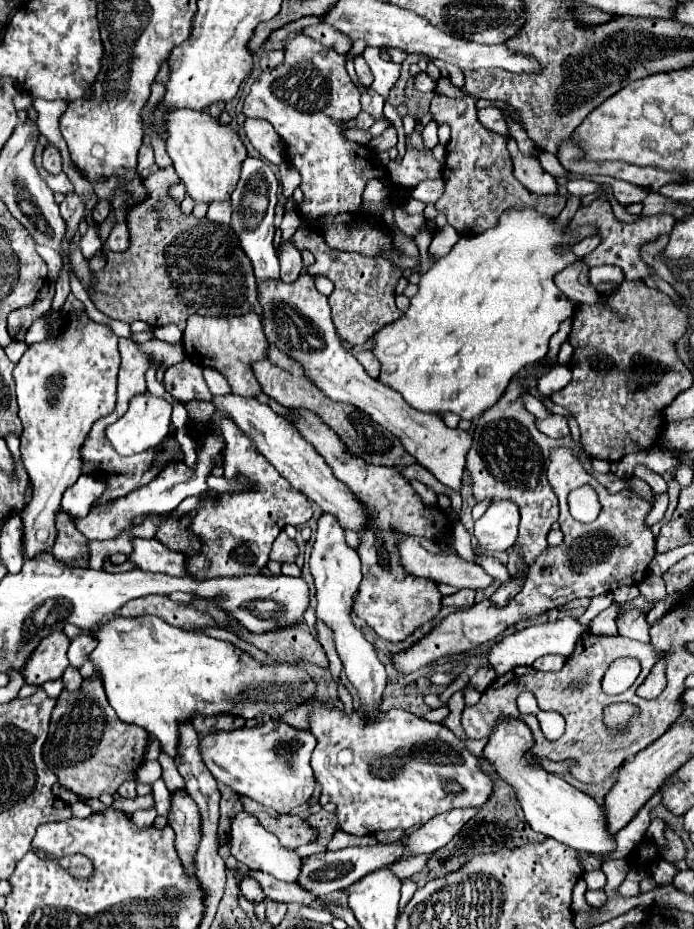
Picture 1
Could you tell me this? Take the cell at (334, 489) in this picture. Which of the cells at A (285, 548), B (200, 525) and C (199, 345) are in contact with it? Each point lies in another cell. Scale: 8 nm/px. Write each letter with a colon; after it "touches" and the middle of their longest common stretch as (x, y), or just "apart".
A: apart
B: touches (263, 454)
C: touches (243, 396)

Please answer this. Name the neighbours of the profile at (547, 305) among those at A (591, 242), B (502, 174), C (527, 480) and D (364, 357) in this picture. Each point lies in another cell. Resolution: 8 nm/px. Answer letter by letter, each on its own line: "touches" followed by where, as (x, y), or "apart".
A: touches (578, 242)
B: touches (503, 213)
C: touches (499, 397)
D: touches (379, 361)

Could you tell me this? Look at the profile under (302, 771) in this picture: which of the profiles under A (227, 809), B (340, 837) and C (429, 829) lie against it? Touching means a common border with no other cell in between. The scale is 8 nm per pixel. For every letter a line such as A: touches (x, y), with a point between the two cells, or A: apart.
A: touches (230, 787)
B: apart
C: apart

